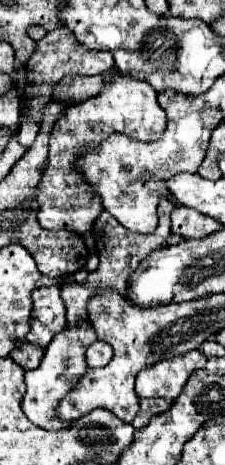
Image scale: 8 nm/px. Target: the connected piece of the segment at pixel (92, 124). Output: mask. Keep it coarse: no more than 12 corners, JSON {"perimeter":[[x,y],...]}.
{"perimeter":[[111,73],[65,105],[33,199],[43,229],[83,235],[103,211],[73,171],[77,151],[117,131],[161,137],[149,83]]}

